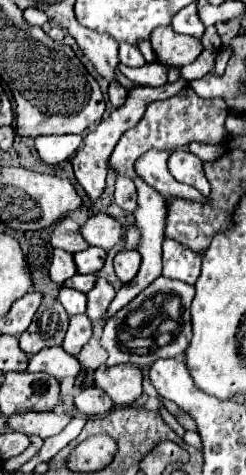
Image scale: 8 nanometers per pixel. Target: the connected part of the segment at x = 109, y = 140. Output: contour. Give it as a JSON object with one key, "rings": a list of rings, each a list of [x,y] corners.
{"rings":[[[179,79],[175,83],[167,83],[163,87],[135,87],[133,91],[129,91],[129,97],[125,101],[125,105],[121,109],[115,109],[107,119],[101,119],[97,123],[97,127],[93,131],[87,133],[85,141],[83,141],[83,147],[77,151],[77,155],[73,157],[73,171],[75,171],[75,177],[77,181],[81,183],[81,187],[85,189],[85,193],[91,197],[91,199],[97,199],[103,189],[105,189],[105,175],[107,175],[107,161],[109,161],[109,155],[113,153],[117,141],[121,139],[121,135],[131,129],[133,125],[139,123],[139,119],[143,117],[143,111],[145,111],[145,103],[151,103],[151,101],[159,101],[159,99],[169,99],[173,95],[177,95],[183,87],[187,87],[189,81],[185,79]]]}

